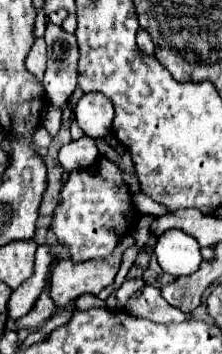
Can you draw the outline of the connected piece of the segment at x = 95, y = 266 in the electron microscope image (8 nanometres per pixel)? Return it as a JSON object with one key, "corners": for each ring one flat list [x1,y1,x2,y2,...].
{"corners":[[131,235,123,237,123,241,119,241,115,247,115,253,111,253,111,257,103,257,103,261,57,261,51,269,51,299,55,305,65,307,79,295,97,295,105,287,113,285,115,275,121,267,121,255,133,243,135,241]]}

